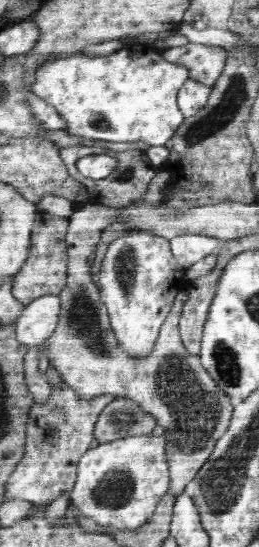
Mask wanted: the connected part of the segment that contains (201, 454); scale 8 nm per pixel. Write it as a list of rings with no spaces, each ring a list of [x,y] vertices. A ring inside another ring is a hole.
[[[89,203],[76,207],[74,213],[69,217],[65,237],[68,247],[68,276],[65,288],[58,294],[61,301],[57,322],[59,326],[38,347],[38,354],[41,356],[46,348],[50,366],[55,367],[61,373],[64,382],[71,385],[81,398],[85,398],[85,401],[93,401],[95,397],[102,396],[103,393],[111,393],[115,398],[127,398],[135,401],[145,412],[156,417],[157,424],[164,428],[166,440],[165,452],[167,453],[170,476],[168,493],[177,497],[179,493],[186,490],[187,484],[193,480],[211,456],[217,440],[228,429],[235,403],[221,391],[216,381],[205,370],[200,357],[193,356],[182,343],[178,324],[185,304],[184,294],[178,294],[175,297],[171,312],[163,322],[157,340],[154,341],[153,349],[146,356],[132,356],[116,339],[105,303],[101,301],[99,285],[95,280],[92,280],[91,266],[88,262],[89,256],[97,249],[103,230],[107,226],[113,225],[115,218],[117,218],[115,207]]]

